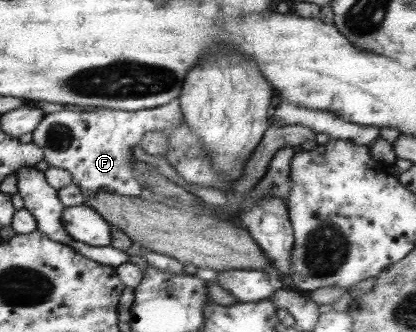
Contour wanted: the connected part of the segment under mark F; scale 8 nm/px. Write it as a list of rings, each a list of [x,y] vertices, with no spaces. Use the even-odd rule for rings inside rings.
[[[174,98],[160,107],[133,112],[110,108],[99,108],[90,111],[63,109],[44,116],[44,119],[32,133],[32,141],[43,149],[45,160],[50,167],[64,168],[72,174],[74,185],[80,187],[84,196],[94,197],[100,191],[106,191],[112,193],[112,195],[122,197],[137,197],[142,188],[133,171],[134,159],[130,154],[130,150],[133,146],[140,146],[140,141],[144,138],[146,132],[159,131],[163,133],[170,126],[178,127],[181,123],[182,115],[178,98]]]

